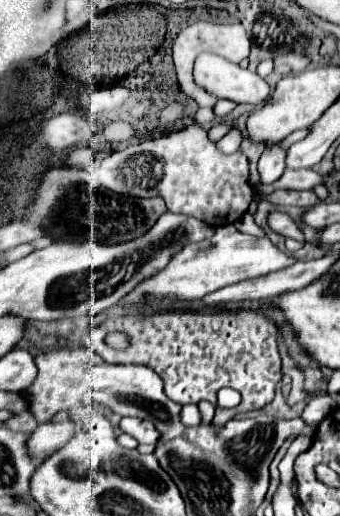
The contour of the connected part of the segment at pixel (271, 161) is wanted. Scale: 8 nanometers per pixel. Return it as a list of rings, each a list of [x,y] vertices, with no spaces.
[[[267,146],[259,158],[257,170],[259,170],[261,182],[265,184],[275,182],[285,170],[285,150],[281,150],[279,146]]]

